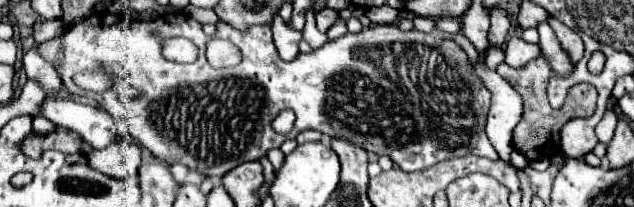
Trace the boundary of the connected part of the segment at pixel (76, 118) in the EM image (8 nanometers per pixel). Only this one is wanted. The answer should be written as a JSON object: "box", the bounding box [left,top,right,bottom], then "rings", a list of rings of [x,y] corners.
{"box":[39,100,117,150],"rings":[[[45,100],[39,106],[39,116],[51,120],[57,126],[65,126],[79,132],[83,140],[91,144],[93,150],[107,148],[117,136],[117,126],[113,118],[107,112],[91,106]]]}

